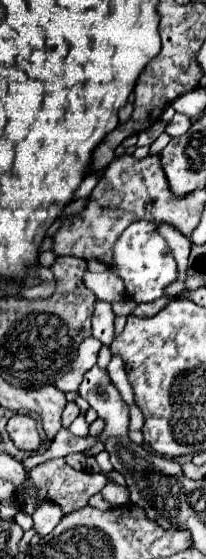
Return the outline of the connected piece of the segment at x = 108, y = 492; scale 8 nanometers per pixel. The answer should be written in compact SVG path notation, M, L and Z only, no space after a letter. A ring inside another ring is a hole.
M108 482L100 492L114 508L116 506L126 506L130 502L130 490L126 486L118 486L114 482Z

